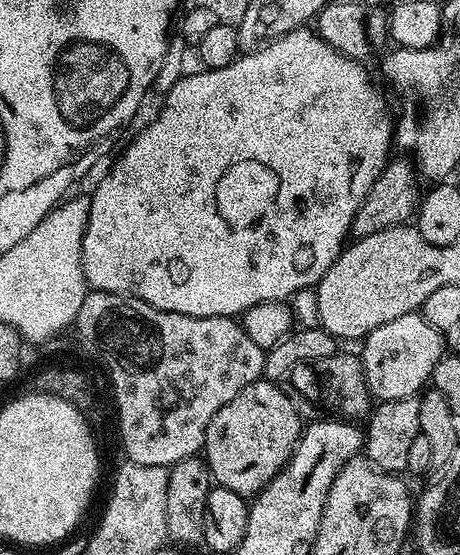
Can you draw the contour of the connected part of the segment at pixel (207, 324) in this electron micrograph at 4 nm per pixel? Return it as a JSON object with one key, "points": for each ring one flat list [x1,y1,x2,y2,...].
{"points":[[90,289,81,305,80,322,84,334,93,339,93,342,97,342,98,346,101,346,101,351,105,354,106,361,109,362,110,370,113,372,113,379,117,383,117,395,121,404,122,429,119,431,119,438,121,438,122,448,125,449,124,457,135,464,172,468,176,462,182,462,187,458,200,455,205,444,205,433,215,416,215,412,219,412,219,408,223,408,223,404,231,404,231,400,235,400,235,396,239,396,239,392,243,392,243,388,247,388,253,382,262,381,265,373,266,350,259,348,259,344,255,344,255,340,251,340,251,336,247,336,247,332,242,328,240,321,233,316,227,318,183,316,179,312,167,312,155,308,143,300,132,298,130,294,116,294,115,292]]}

